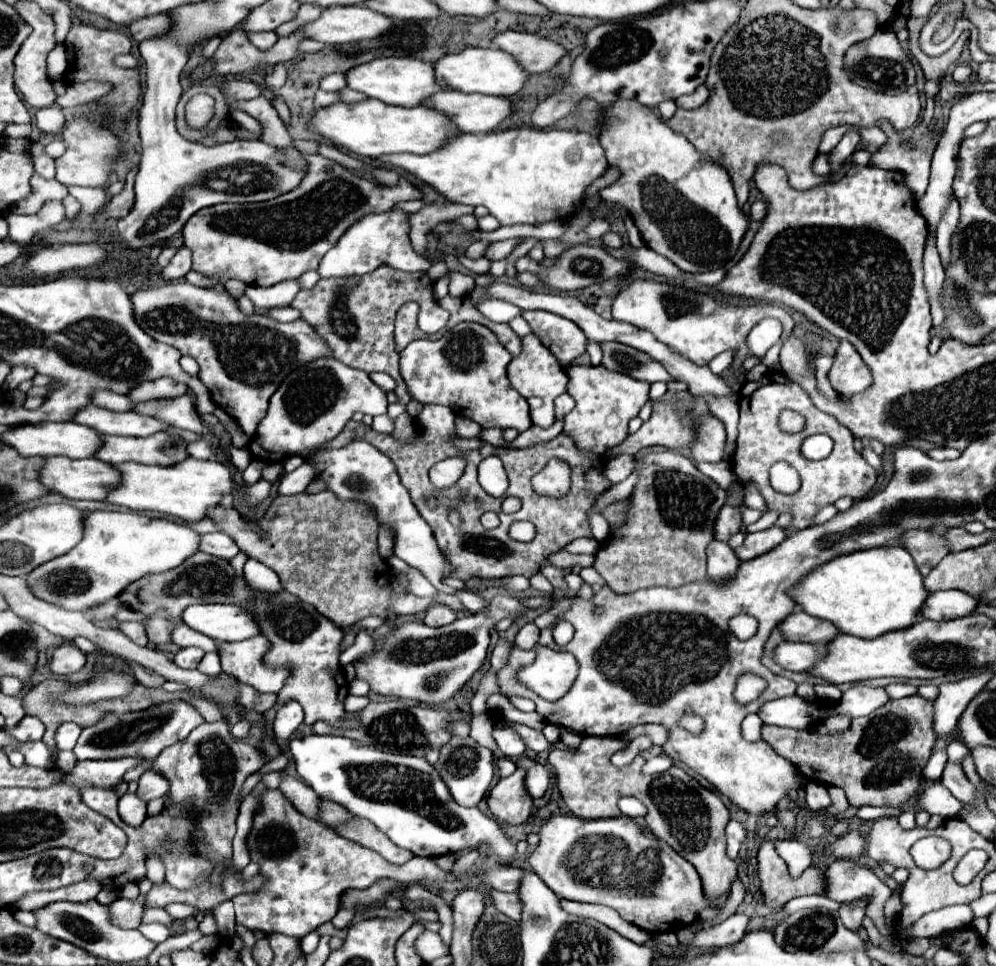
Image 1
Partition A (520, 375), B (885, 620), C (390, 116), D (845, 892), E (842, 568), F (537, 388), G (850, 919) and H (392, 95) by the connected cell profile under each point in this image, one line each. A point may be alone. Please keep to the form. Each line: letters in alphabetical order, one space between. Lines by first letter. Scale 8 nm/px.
A F
B E
C
D
G
H

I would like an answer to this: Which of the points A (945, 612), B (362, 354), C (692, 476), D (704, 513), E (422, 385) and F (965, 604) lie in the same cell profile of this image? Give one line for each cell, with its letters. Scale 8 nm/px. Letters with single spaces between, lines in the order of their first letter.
A F
B
C D
E

